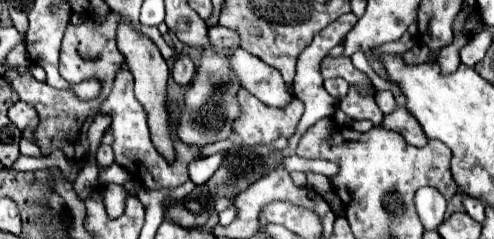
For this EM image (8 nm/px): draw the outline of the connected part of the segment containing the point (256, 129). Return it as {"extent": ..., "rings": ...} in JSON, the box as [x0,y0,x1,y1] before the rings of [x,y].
{"extent":[232,88,304,146],"rings":[[[244,88],[236,94],[240,116],[234,120],[232,130],[240,136],[242,144],[256,146],[256,144],[270,144],[276,138],[288,138],[296,130],[300,116],[304,114],[304,104],[292,98],[292,102],[284,108],[268,106],[256,100]]]}

